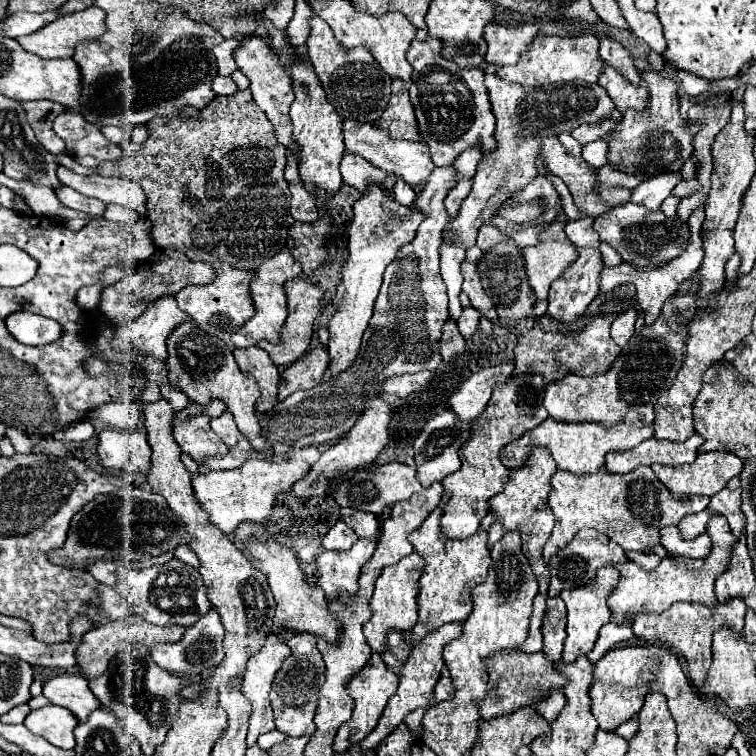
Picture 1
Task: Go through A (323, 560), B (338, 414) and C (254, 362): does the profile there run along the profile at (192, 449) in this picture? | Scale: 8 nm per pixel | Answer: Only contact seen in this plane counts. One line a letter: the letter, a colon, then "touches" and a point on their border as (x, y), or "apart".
A: apart
B: touches (213, 454)
C: apart

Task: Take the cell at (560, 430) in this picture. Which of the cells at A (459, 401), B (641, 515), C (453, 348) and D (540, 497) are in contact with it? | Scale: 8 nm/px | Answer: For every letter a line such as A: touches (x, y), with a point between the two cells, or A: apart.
A: apart
B: touches (579, 474)
C: apart
D: touches (532, 454)

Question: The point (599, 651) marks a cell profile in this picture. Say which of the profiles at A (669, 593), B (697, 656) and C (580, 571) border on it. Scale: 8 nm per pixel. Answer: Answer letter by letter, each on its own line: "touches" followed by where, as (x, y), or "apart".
A: touches (620, 623)
B: touches (631, 628)
C: apart

